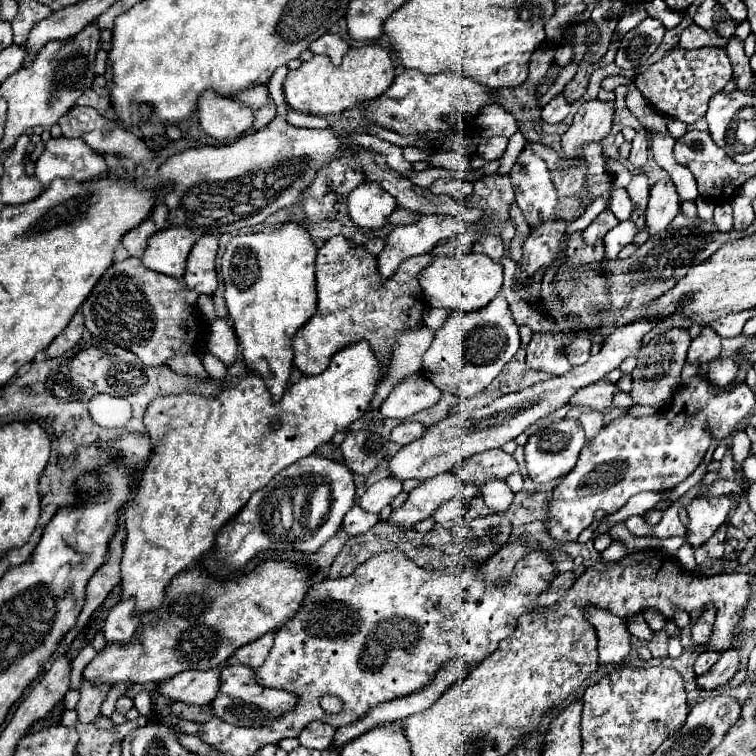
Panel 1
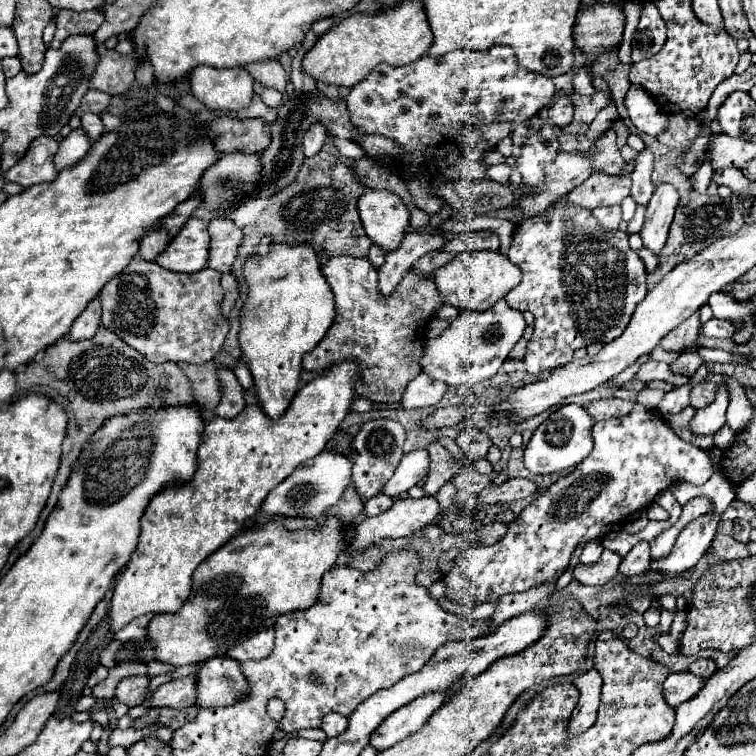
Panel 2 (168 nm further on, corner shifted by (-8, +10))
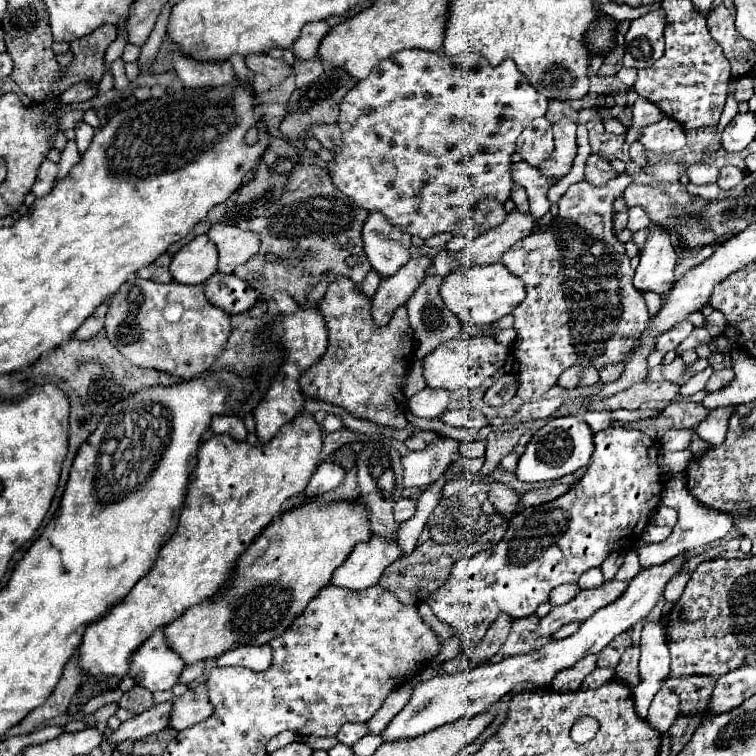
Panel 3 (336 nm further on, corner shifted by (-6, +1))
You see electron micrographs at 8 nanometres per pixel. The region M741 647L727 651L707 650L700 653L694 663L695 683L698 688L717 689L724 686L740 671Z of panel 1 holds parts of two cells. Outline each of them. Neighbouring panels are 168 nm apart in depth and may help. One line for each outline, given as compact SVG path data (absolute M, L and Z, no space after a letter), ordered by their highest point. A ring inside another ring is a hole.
M737 646L730 647L727 651L721 652L720 658L718 658L718 661L712 668L703 673L703 675L695 676L697 687L702 690L717 689L738 675L741 651L741 647Z
M707 650L704 653L700 653L694 663L695 676L703 675L706 673L713 665L716 664L718 658L720 658L721 652L717 650Z

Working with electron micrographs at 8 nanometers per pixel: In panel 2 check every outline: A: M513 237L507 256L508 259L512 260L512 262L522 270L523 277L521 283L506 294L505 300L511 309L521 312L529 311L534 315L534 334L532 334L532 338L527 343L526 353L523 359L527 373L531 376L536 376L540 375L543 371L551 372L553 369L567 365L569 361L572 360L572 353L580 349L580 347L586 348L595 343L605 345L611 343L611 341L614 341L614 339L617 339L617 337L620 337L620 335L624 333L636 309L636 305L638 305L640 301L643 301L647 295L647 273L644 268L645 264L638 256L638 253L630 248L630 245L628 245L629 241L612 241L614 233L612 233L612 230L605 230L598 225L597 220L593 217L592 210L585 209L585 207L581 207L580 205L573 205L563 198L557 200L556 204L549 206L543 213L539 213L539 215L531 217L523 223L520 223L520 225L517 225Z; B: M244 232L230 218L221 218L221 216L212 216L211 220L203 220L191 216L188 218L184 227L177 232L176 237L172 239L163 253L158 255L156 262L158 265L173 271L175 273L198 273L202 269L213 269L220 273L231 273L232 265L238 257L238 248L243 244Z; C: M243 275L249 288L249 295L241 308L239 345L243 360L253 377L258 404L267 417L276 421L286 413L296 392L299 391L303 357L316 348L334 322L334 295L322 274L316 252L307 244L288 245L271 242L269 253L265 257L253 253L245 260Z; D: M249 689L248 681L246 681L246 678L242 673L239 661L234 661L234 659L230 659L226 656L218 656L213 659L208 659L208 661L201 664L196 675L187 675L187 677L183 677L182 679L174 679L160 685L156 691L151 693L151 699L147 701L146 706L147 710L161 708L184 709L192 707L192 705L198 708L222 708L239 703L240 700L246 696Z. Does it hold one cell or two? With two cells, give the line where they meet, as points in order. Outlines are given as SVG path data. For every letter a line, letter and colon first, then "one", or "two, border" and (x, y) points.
A: one
B: two, border (209, 220), (207, 224), (209, 236), (208, 267)
C: one
D: two, border (196, 675), (195, 690), (194, 704)

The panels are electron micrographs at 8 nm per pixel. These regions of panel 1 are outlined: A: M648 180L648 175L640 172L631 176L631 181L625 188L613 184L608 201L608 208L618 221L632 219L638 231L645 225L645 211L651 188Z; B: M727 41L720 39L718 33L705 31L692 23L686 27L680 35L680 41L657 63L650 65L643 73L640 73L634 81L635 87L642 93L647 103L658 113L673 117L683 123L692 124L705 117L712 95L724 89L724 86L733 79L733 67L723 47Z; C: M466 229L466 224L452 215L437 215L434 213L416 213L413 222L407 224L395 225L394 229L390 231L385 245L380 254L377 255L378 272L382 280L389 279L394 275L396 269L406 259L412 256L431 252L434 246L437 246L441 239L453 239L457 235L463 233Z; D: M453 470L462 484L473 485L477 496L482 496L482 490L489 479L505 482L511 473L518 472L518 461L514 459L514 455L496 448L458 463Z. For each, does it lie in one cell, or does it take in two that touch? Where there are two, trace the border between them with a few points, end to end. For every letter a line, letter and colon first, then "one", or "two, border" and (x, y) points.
A: two, border (625, 188), (634, 205), (631, 218)
B: two, border (677, 46), (684, 49), (705, 45), (719, 45), (722, 47)
C: one
D: one

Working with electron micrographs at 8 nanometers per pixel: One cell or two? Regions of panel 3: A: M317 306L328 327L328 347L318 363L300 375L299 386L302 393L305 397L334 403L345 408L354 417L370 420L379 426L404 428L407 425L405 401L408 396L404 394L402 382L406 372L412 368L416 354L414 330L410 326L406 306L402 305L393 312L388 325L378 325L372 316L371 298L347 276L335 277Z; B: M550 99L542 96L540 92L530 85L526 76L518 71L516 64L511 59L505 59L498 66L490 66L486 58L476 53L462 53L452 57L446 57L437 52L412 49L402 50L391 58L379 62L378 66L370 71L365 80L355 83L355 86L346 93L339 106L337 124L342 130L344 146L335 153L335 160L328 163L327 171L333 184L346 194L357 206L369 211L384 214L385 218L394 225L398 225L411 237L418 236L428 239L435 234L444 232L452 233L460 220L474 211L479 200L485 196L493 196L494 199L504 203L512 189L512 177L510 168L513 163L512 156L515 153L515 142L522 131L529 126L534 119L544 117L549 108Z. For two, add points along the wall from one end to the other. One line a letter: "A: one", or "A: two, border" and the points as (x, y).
A: one
B: one

